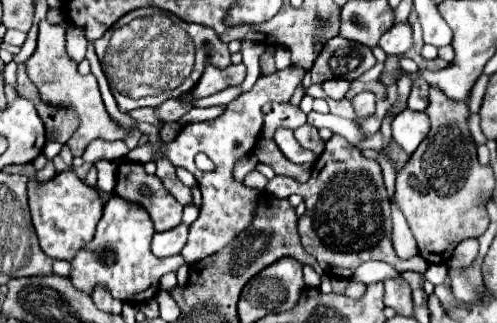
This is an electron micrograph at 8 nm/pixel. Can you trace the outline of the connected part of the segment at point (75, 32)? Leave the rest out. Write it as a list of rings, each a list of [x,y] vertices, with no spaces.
[[[69,26],[67,28],[67,42],[65,42],[65,48],[67,48],[67,54],[75,60],[75,62],[81,62],[85,58],[85,48],[87,48],[87,40],[81,32],[81,28],[77,26]]]

